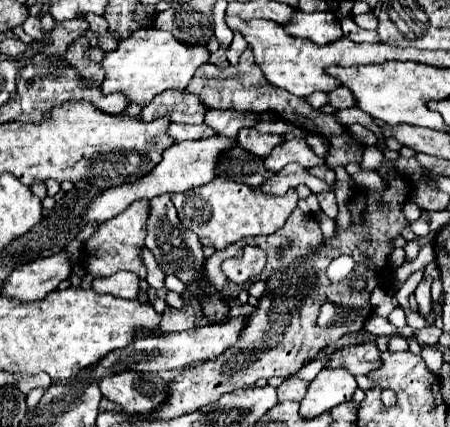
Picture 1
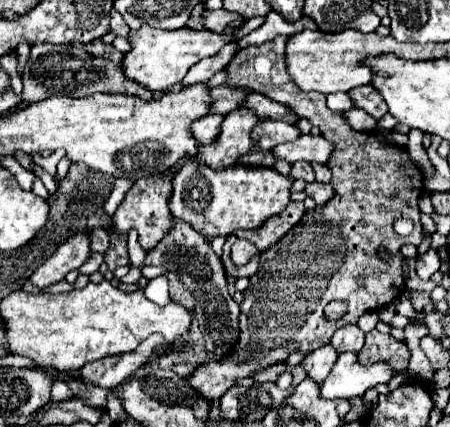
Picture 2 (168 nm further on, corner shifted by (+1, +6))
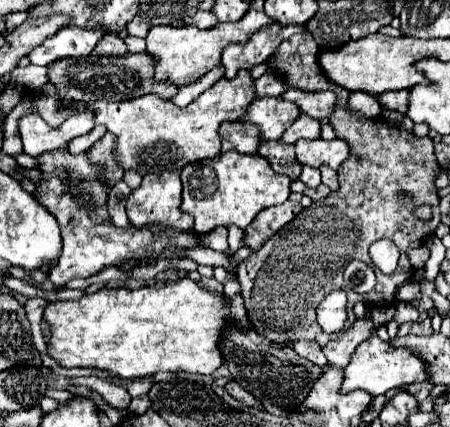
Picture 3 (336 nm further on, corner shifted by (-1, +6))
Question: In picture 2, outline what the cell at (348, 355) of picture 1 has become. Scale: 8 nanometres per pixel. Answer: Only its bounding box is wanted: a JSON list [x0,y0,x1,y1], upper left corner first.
[360,329,410,371]

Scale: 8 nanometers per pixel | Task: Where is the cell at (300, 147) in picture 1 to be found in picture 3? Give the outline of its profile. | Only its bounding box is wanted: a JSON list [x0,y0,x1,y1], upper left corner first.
[296,139,348,169]

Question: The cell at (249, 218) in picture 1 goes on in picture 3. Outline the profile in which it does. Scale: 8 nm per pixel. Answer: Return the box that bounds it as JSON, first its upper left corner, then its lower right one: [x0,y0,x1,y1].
[182,151,290,233]

